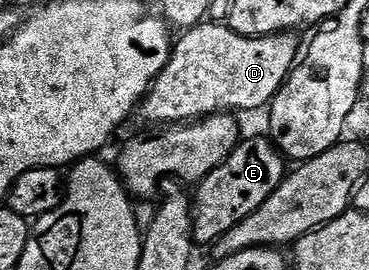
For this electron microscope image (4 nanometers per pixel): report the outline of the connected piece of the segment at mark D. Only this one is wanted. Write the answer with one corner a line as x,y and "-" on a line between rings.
201,23
179,36
166,67
138,106
138,117
140,113
142,120
156,125
152,127
191,123
217,113
263,110
271,106
302,53
302,41
300,45
296,38
299,36
292,31
271,33
268,37
243,37
227,24

